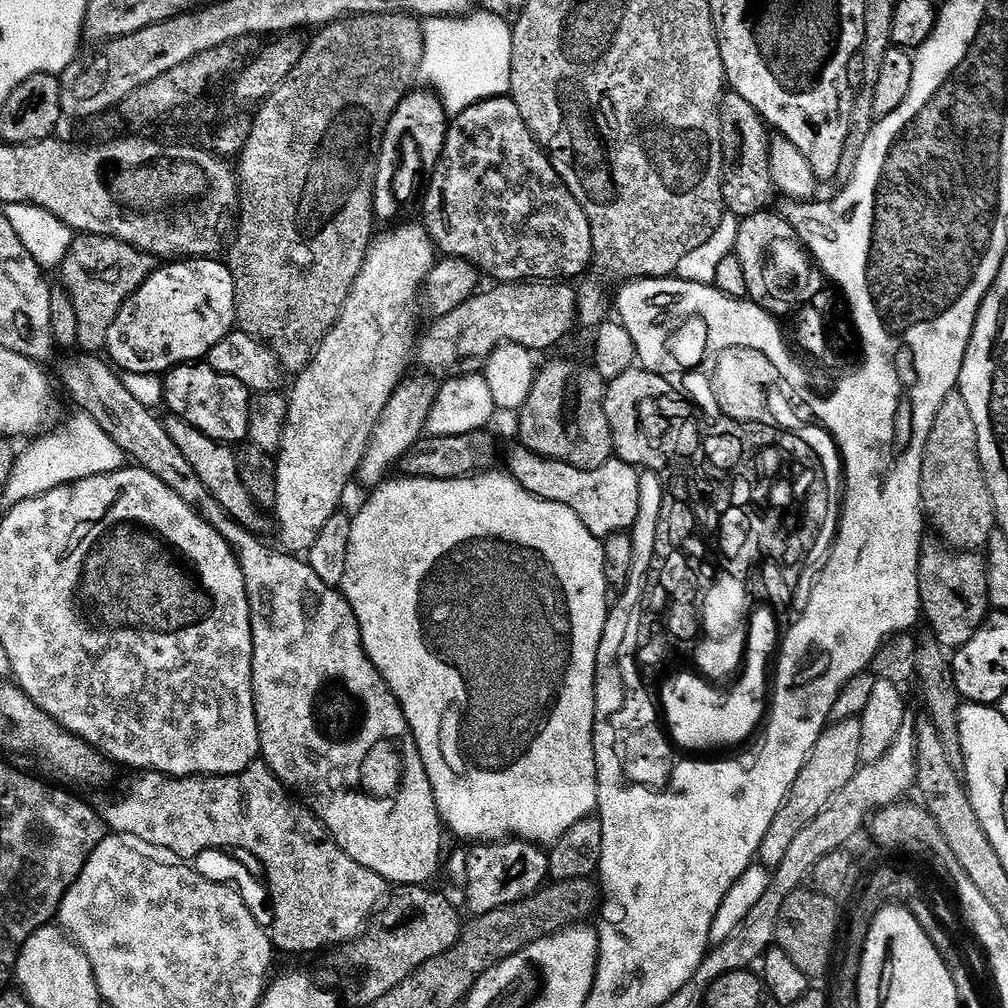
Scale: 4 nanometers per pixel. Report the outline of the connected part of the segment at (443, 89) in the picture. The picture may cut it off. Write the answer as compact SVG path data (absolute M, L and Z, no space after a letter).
M469 11L467 14L459 14L454 16L434 16L423 21L424 25L424 62L422 65L423 75L428 75L428 80L433 89L438 93L444 102L444 107L449 113L455 114L468 108L472 104L477 104L480 100L490 100L493 96L508 96L512 90L510 82L510 74L512 73L512 30L513 25L507 24L500 16L495 16L492 12L476 12Z

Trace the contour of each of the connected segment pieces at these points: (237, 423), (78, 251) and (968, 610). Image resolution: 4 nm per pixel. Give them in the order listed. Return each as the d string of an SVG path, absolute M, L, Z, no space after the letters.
M204 362L180 365L164 378L164 402L168 410L220 443L238 444L247 439L251 397L244 383L232 375L214 371Z
M80 234L73 239L62 263L64 270L63 287L68 297L74 302L74 314L78 314L78 338L76 344L85 353L96 354L107 345L108 331L129 296L134 295L142 286L142 282L154 270L154 260L147 252L140 252L132 244L124 244L112 236L93 236L91 234Z
M925 547L920 553L920 607L927 627L945 650L961 648L982 626L990 611L986 590L986 560L972 550Z

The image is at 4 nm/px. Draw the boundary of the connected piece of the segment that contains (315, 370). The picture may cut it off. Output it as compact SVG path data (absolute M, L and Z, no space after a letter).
M423 223L416 224L400 224L397 228L392 228L389 232L384 232L375 237L368 246L368 253L364 255L362 266L358 270L358 274L352 283L352 289L348 292L346 302L340 311L340 317L336 319L336 325L331 328L324 336L324 339L317 345L316 351L312 353L307 364L300 369L296 380L292 384L292 392L288 396L288 421L284 427L282 434L282 442L280 443L280 451L276 456L276 477L278 478L278 486L276 487L276 502L274 505L274 520L280 523L280 540L285 549L292 554L304 554L312 547L316 536L320 529L324 527L327 520L337 515L340 499L344 496L344 487L348 484L348 479L355 477L360 471L360 460L364 456L364 451L368 448L368 441L372 439L372 432L376 428L380 416L386 410L386 406L390 402L390 398L400 387L405 379L404 367L408 364L408 359L413 359L414 349L418 344L418 331L416 332L416 303L422 300L422 289L425 287L432 268L438 261L438 249L432 242L432 235L428 233L428 229Z

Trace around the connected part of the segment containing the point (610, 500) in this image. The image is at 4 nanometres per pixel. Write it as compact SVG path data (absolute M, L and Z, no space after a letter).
M517 446L508 452L506 472L530 495L540 500L558 502L574 510L586 530L590 530L590 534L597 538L607 538L633 526L642 476L633 465L622 459L613 458L604 464L581 466L567 464L565 460L551 460L549 456L539 456L528 448Z

